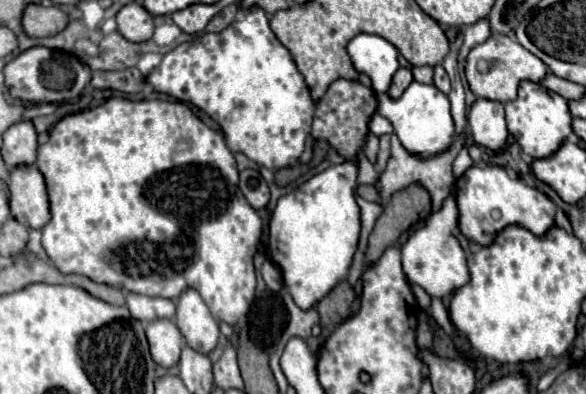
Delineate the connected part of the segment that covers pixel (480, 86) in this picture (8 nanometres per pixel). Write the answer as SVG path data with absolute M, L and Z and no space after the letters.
M492 33L484 43L472 47L464 63L464 73L468 79L470 91L476 97L508 103L516 99L516 89L520 81L528 79L528 81L538 83L548 73L548 67L536 55L526 51L518 41L514 41L510 35Z

